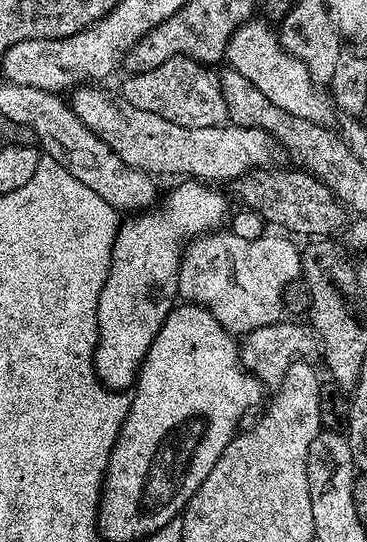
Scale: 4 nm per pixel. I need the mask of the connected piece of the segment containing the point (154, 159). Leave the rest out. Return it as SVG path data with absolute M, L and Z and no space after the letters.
M81 85L71 92L70 106L78 121L86 125L126 165L134 169L144 171L153 177L160 175L180 175L176 177L187 177L192 181L203 181L209 185L231 184L233 181L241 179L248 171L258 171L268 169L278 156L278 144L270 133L262 129L250 129L249 127L233 127L231 125L221 125L219 127L199 127L190 129L186 125L174 125L174 121L166 121L166 117L158 117L158 113L146 113L146 109L138 109L138 105L130 105L130 101L124 99L123 94L111 95L108 91L99 91L101 88L96 85Z

